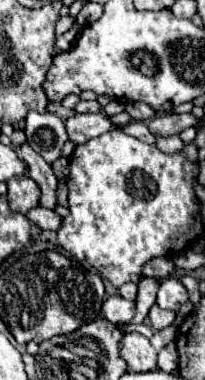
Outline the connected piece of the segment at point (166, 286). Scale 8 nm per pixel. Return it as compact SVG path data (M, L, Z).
M168 278L160 282L156 304L162 310L178 310L188 300L188 292L178 278Z

